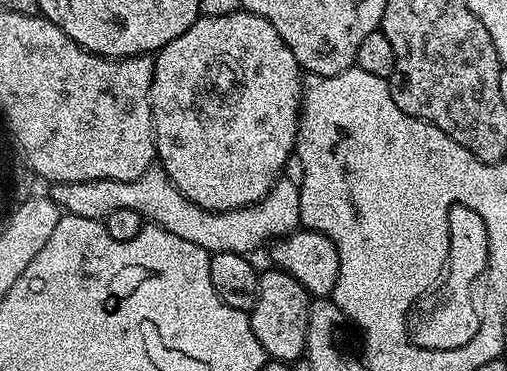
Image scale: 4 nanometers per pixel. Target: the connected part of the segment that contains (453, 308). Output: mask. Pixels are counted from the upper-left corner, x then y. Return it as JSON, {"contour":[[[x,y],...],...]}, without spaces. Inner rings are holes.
{"contour":[[[455,205],[448,213],[448,265],[439,282],[427,290],[408,309],[406,333],[415,346],[432,350],[462,348],[478,332],[482,319],[477,299],[472,299],[472,285],[481,281],[488,266],[486,224],[474,208]]]}

